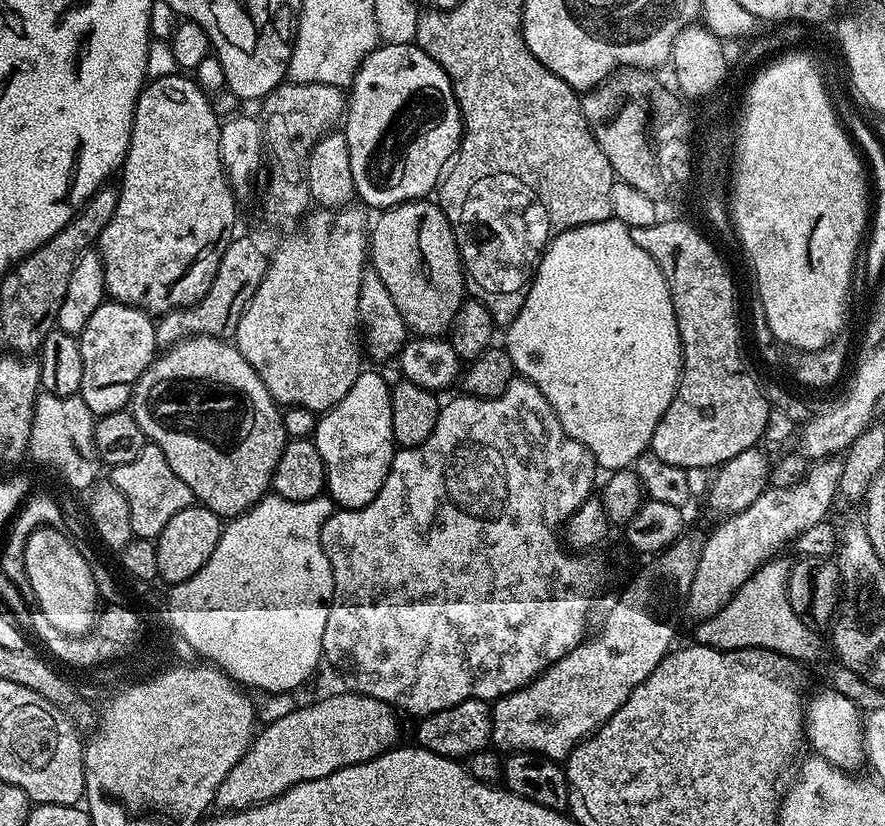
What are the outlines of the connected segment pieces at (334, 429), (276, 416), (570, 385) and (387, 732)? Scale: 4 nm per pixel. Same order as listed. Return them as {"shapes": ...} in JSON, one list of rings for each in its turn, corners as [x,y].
{"shapes":[[[[361,371],[346,398],[317,419],[314,439],[328,471],[327,495],[341,509],[361,508],[374,502],[378,490],[382,490],[382,482],[386,482],[394,455],[392,390],[379,371]]],[[[193,338],[167,349],[163,354],[157,355],[151,366],[142,374],[140,381],[137,382],[130,401],[132,417],[136,419],[138,426],[142,426],[145,437],[151,443],[156,444],[158,450],[162,450],[166,462],[170,462],[170,470],[174,470],[174,474],[178,474],[178,478],[182,478],[182,482],[186,482],[186,486],[192,492],[193,497],[203,507],[210,509],[214,515],[221,518],[240,516],[247,508],[254,507],[259,500],[269,495],[272,475],[278,466],[278,458],[282,458],[282,450],[286,443],[281,405],[273,400],[272,395],[266,390],[262,378],[258,378],[254,366],[250,366],[250,362],[246,362],[246,358],[242,358],[242,354],[237,350],[235,343],[228,341],[227,344],[226,341],[227,339],[224,338]]],[[[613,218],[553,236],[535,265],[526,302],[506,332],[506,350],[517,373],[538,386],[566,434],[582,442],[601,469],[627,468],[649,451],[654,430],[680,385],[682,353],[666,278],[658,262],[634,242],[631,228]]],[[[343,691],[325,700],[316,700],[305,708],[296,708],[266,725],[261,732],[259,729],[244,757],[217,786],[215,807],[239,810],[263,804],[295,784],[326,778],[346,766],[364,764],[397,747],[399,740],[396,739],[400,736],[397,709],[361,692]]]]}

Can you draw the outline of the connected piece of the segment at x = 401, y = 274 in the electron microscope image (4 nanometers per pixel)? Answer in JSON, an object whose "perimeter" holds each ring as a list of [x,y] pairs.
{"perimeter":[[[431,199],[408,200],[394,208],[379,213],[376,225],[370,228],[370,265],[382,278],[387,292],[394,298],[405,325],[417,337],[440,338],[451,329],[460,307],[466,299],[466,273],[460,259],[460,247],[456,244],[456,232],[439,203]]]}

